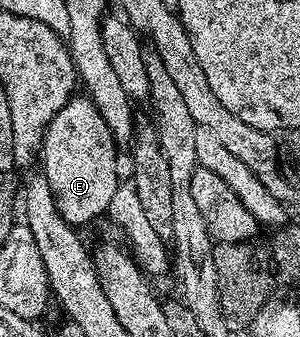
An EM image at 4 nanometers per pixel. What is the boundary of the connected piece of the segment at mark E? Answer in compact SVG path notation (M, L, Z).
M86 95L72 96L71 100L65 103L65 107L61 107L61 111L57 111L57 115L53 115L53 119L48 123L47 130L43 132L41 146L41 161L43 157L41 175L53 191L53 199L57 203L59 213L70 225L84 227L83 225L107 213L110 199L121 184L119 161L115 158L115 152L117 152L117 146L109 129L109 123L105 123L105 119L101 117L101 111Z

